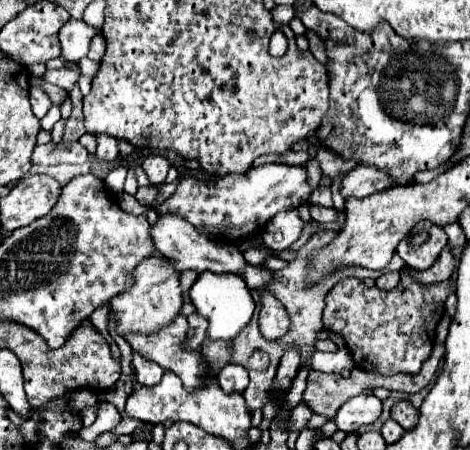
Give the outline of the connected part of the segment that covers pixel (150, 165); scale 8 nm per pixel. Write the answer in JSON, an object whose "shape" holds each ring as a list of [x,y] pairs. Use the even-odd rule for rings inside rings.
{"shape":[[[150,155],[142,161],[142,169],[146,173],[146,177],[152,181],[152,183],[164,183],[166,179],[166,173],[170,169],[170,163],[166,157],[162,155]]]}

